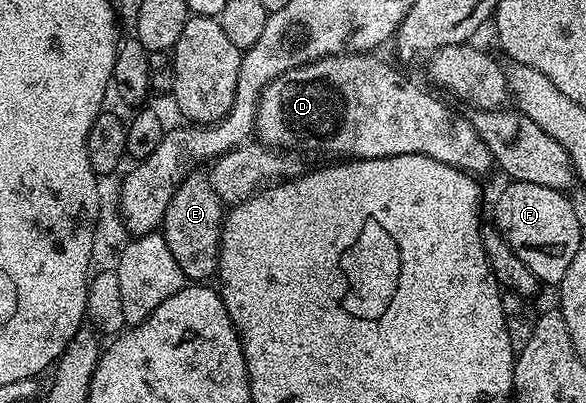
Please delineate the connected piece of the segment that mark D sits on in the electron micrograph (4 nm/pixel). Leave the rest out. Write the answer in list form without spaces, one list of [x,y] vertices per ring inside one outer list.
[[[349,52],[344,54],[329,54],[329,56],[327,56],[326,58],[318,58],[314,62],[305,62],[303,66],[294,66],[288,72],[284,72],[280,76],[276,76],[276,80],[272,80],[271,82],[269,82],[266,87],[262,89],[262,93],[258,95],[258,111],[256,112],[256,120],[254,121],[254,129],[256,131],[257,137],[269,147],[275,147],[280,150],[289,150],[291,152],[303,152],[302,150],[307,150],[307,152],[310,154],[342,154],[338,156],[349,156],[351,159],[354,160],[357,160],[359,158],[391,158],[392,156],[400,156],[401,154],[419,154],[420,156],[428,156],[432,160],[436,160],[437,162],[443,162],[444,164],[448,164],[452,168],[456,168],[457,170],[463,170],[466,174],[473,174],[475,176],[483,176],[482,174],[488,173],[490,169],[492,171],[495,169],[496,163],[494,157],[490,154],[490,149],[488,149],[487,146],[484,144],[484,140],[476,132],[476,128],[474,127],[474,125],[472,125],[472,123],[470,123],[469,117],[467,117],[465,113],[462,115],[457,114],[457,112],[454,110],[449,110],[449,108],[446,107],[440,99],[433,98],[433,96],[430,94],[425,94],[425,92],[422,91],[416,83],[409,82],[409,80],[406,78],[401,78],[401,76],[398,75],[397,72],[394,71],[388,63],[381,62],[380,59],[374,57],[378,56],[371,56],[369,53],[366,52],[360,54],[352,54]]]

